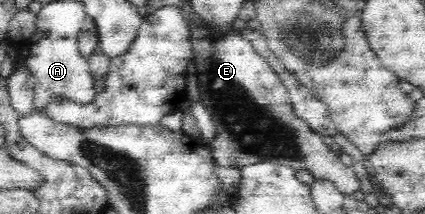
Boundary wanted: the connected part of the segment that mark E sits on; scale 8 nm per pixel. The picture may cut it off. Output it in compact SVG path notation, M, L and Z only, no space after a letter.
M196 18L188 22L191 33L193 60L197 68L199 103L206 107L215 126L215 136L208 143L212 151L215 165L220 167L242 168L258 163L270 162L282 166L290 166L296 171L310 170L314 180L330 179L344 195L353 195L359 190L359 180L353 168L346 167L339 152L332 151L324 142L320 133L314 132L302 118L294 112L287 88L270 65L255 51L255 48L237 31L232 30L226 37L216 40L214 44L208 36L204 25Z

